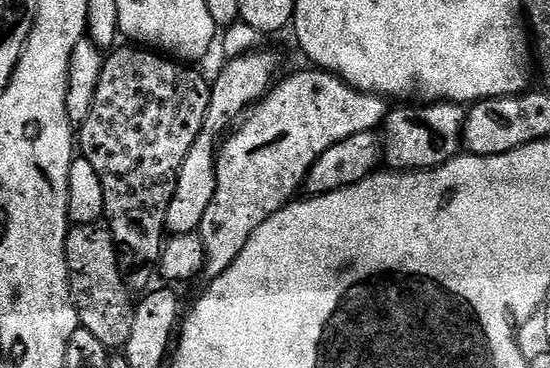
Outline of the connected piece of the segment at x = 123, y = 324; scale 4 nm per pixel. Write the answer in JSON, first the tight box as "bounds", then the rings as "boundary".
{"bounds":[65,225,135,351],"boundary":[[[108,225],[73,226],[65,237],[65,259],[69,291],[77,309],[80,329],[91,332],[91,336],[95,336],[106,350],[120,351],[131,337],[135,298],[129,295],[131,290],[117,261],[117,248]]]}

